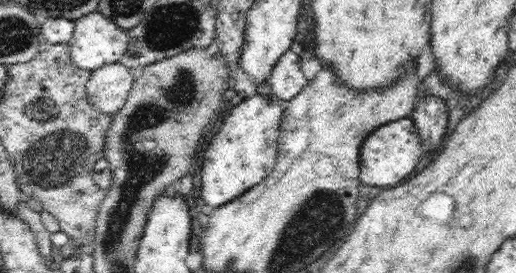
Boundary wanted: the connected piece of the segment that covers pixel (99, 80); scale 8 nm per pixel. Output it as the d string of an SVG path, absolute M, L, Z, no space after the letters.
M121 62L94 70L86 87L88 101L104 114L114 115L124 105L135 77Z

